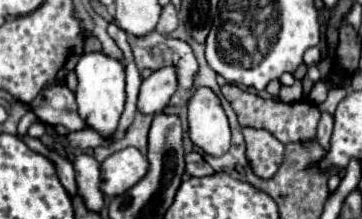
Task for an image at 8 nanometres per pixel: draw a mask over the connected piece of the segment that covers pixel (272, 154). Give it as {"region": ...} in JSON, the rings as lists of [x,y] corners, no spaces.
{"region":[[[243,126],[241,132],[247,144],[245,156],[251,170],[259,178],[271,178],[283,164],[285,144],[281,144],[269,130]]]}

